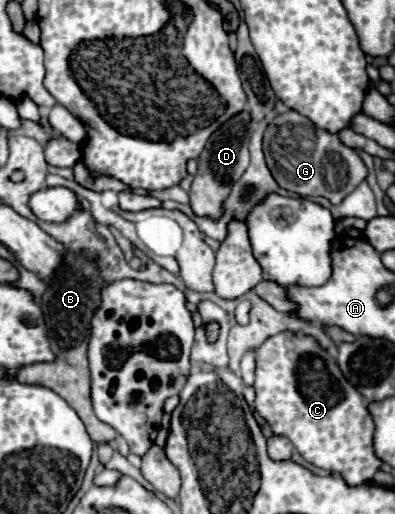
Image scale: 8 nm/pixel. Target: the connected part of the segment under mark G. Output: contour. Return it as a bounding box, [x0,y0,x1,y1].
[263,111,367,205]

